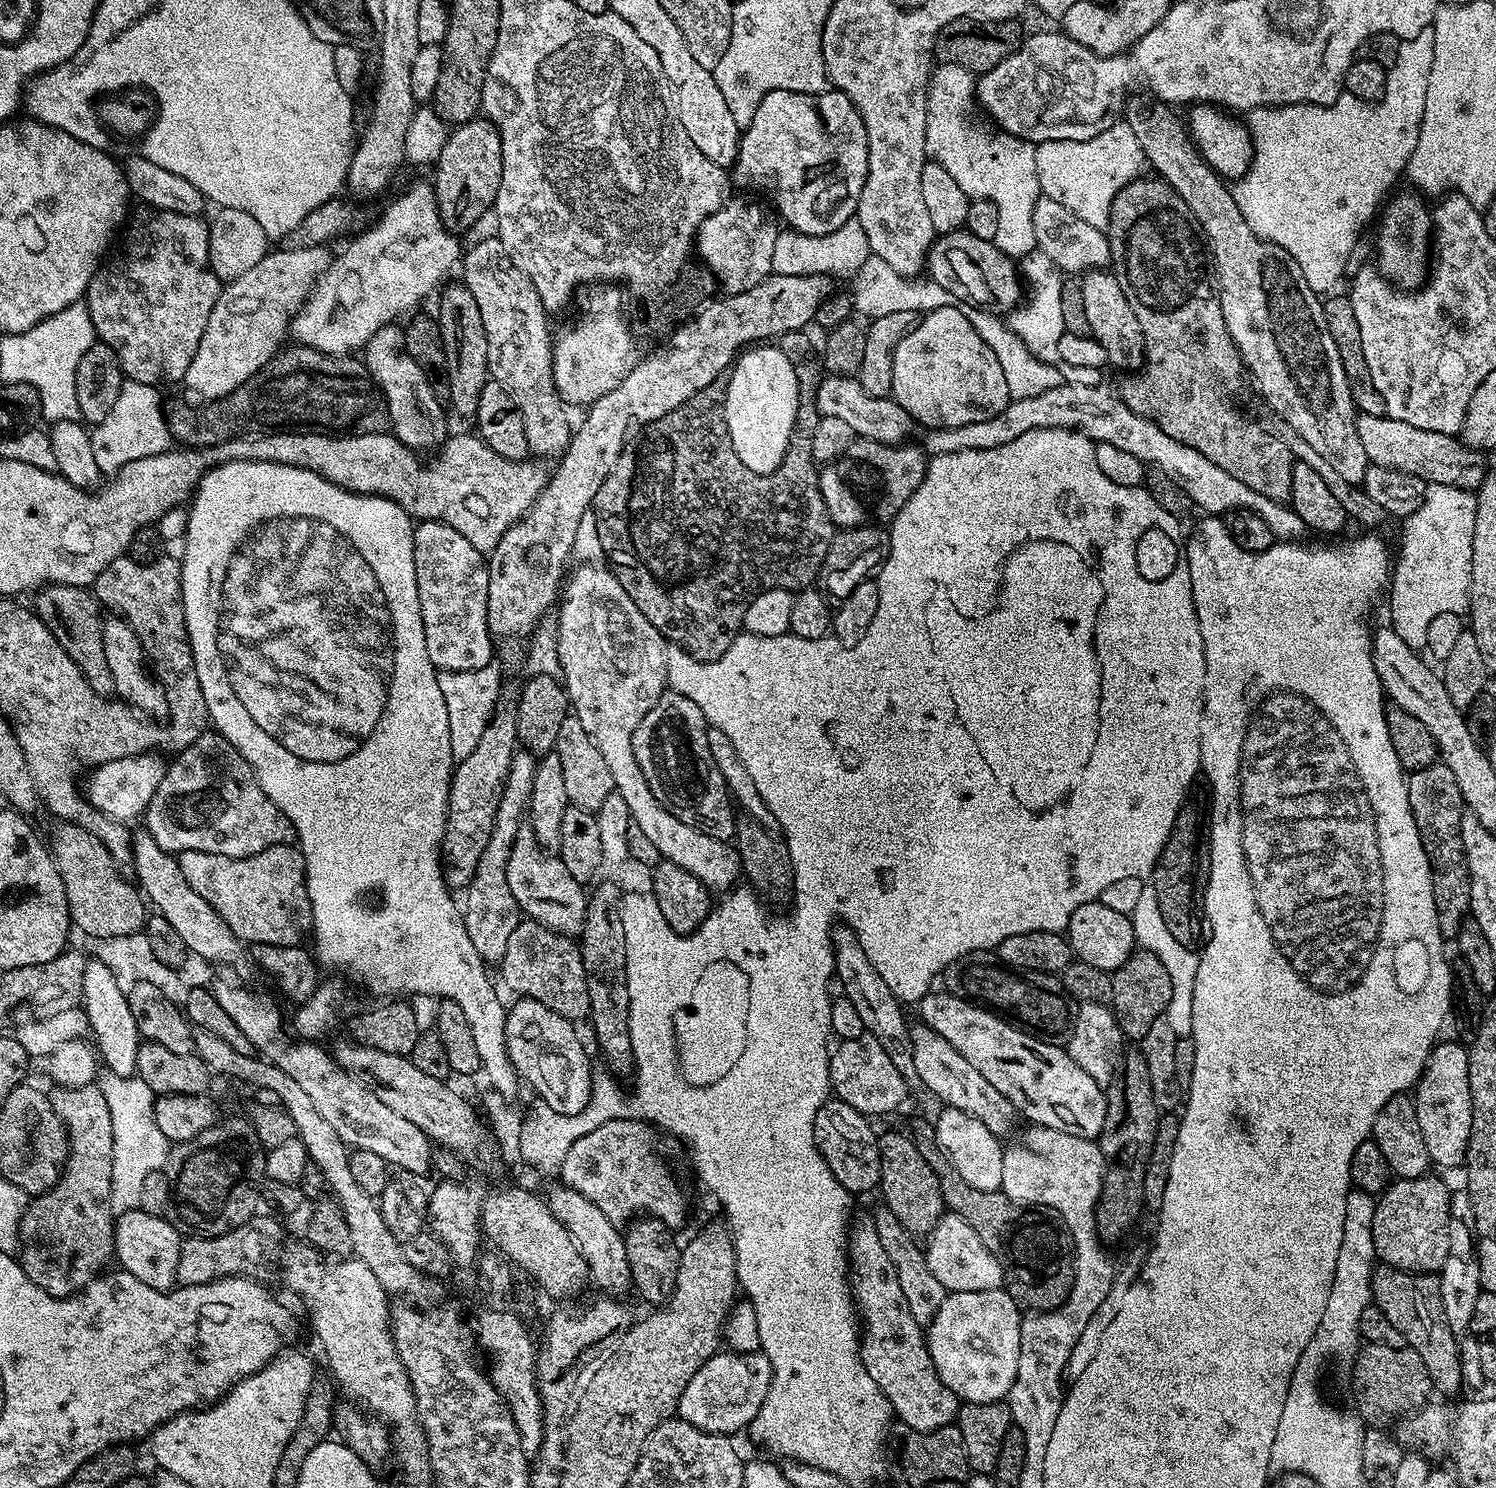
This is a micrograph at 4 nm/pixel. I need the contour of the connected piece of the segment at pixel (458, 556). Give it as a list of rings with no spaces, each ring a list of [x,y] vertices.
[[[421,520],[415,525],[412,532],[412,542],[410,541],[410,555],[414,558],[414,574],[416,575],[416,585],[418,586],[418,602],[422,606],[422,626],[426,630],[426,654],[430,654],[430,662],[434,667],[442,672],[465,672],[466,670],[478,670],[487,668],[494,660],[494,641],[488,632],[488,591],[490,590],[490,578],[488,577],[488,561],[485,553],[480,552],[454,526],[444,524],[440,520]]]

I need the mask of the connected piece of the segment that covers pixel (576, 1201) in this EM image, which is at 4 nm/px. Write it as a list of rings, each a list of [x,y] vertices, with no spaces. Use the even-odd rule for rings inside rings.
[[[563,1182],[556,1185],[546,1195],[548,1208],[566,1226],[570,1238],[574,1238],[574,1246],[578,1246],[578,1254],[588,1263],[588,1279],[593,1285],[597,1284],[603,1293],[613,1298],[627,1297],[627,1292],[633,1291],[630,1262],[626,1262],[626,1246],[624,1233],[590,1198],[582,1198],[573,1188],[567,1188]]]

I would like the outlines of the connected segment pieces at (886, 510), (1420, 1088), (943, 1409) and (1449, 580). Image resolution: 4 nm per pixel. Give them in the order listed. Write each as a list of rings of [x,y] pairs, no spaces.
[[[859,438],[853,439],[852,444],[837,460],[825,463],[823,467],[819,469],[820,474],[820,488],[822,498],[826,502],[826,510],[830,514],[833,524],[839,526],[841,529],[856,528],[860,524],[869,523],[873,520],[876,522],[891,522],[892,519],[898,514],[898,510],[902,510],[902,506],[906,506],[906,502],[910,498],[910,494],[914,494],[914,490],[918,490],[918,486],[922,482],[922,478],[926,474],[928,469],[929,457],[926,455],[923,447],[916,442],[905,442],[903,444],[883,444],[882,442],[874,442],[873,440],[862,440]]]
[[[1441,1039],[1429,1054],[1424,1073],[1414,1089],[1418,1126],[1422,1126],[1422,1142],[1426,1142],[1429,1161],[1440,1168],[1456,1168],[1459,1164],[1461,1167],[1468,1154],[1472,1125],[1470,1062],[1468,1048],[1460,1044]]]
[[[870,1222],[855,1228],[856,1225],[851,1229],[846,1251],[852,1295],[862,1325],[860,1357],[866,1374],[878,1382],[878,1390],[886,1394],[895,1419],[903,1427],[929,1432],[955,1424],[962,1401],[938,1378],[938,1370],[934,1370],[925,1329],[914,1322],[914,1314],[910,1314],[910,1306],[902,1295],[902,1286],[898,1286],[894,1266],[890,1266],[890,1257],[878,1238],[878,1230]]]
[[[1428,484],[1424,490],[1422,504],[1418,506],[1418,510],[1414,510],[1409,516],[1403,517],[1402,524],[1404,529],[1400,532],[1400,557],[1395,557],[1394,567],[1390,572],[1390,593],[1388,604],[1392,607],[1392,620],[1390,620],[1391,628],[1396,631],[1398,638],[1402,638],[1402,642],[1406,642],[1406,646],[1417,650],[1426,649],[1426,630],[1430,626],[1430,622],[1434,622],[1434,618],[1438,618],[1438,614],[1464,614],[1470,608],[1470,593],[1472,591],[1472,551],[1474,550],[1474,522],[1476,521],[1476,497],[1467,488],[1455,488],[1454,486],[1442,486],[1441,484]]]

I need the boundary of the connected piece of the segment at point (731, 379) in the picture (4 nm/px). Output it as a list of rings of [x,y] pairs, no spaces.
[[[752,346],[737,355],[727,381],[724,417],[734,454],[754,474],[770,475],[782,462],[795,428],[800,391],[794,366],[790,366],[790,358],[782,354],[779,346]]]

